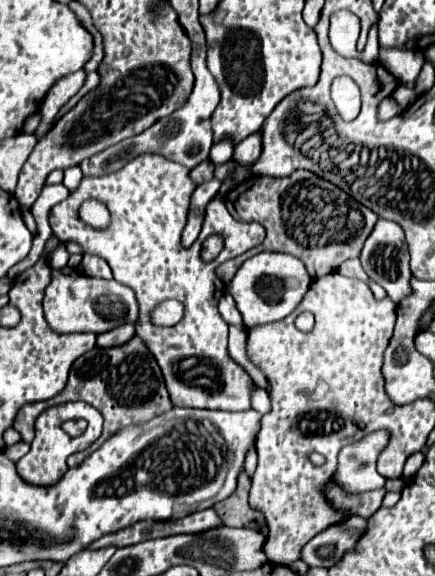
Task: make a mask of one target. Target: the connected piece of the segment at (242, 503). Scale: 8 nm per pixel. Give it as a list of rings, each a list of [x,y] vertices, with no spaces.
[[[242,472],[240,478],[238,478],[236,494],[232,494],[232,498],[226,498],[224,502],[214,506],[214,510],[220,514],[220,518],[226,526],[232,526],[232,528],[260,528],[260,526],[266,524],[264,516],[258,510],[250,508],[248,492],[250,492],[250,478],[246,476],[246,472]]]

